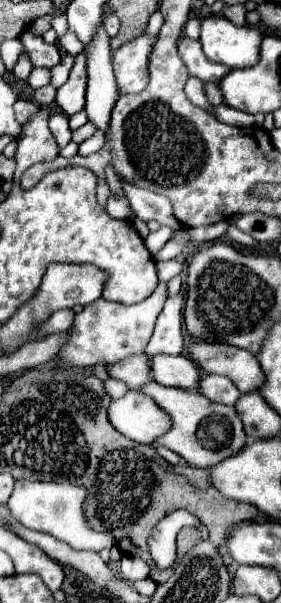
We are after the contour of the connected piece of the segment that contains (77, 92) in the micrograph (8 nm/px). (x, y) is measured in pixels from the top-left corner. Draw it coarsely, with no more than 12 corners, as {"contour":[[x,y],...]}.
{"contour":[[85,54],[75,56],[69,80],[57,90],[67,116],[85,106]]}

